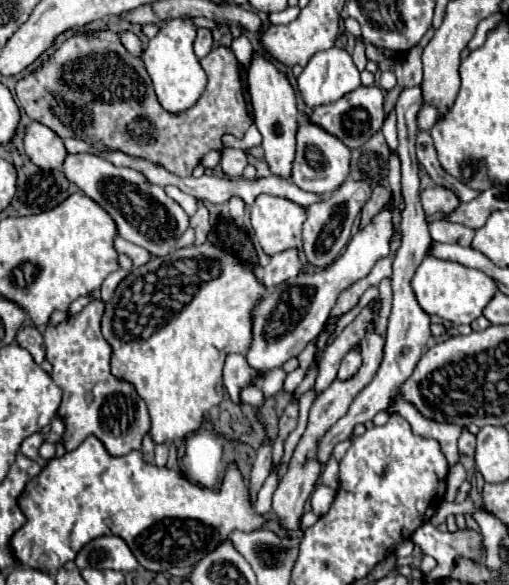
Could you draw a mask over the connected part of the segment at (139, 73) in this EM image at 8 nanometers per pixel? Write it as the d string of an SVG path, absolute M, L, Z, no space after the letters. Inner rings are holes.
M76 33L38 71L16 83L16 95L20 107L32 121L50 127L62 139L76 137L96 143L96 147L144 155L168 167L174 175L188 177L204 153L222 147L222 135L244 137L252 125L232 49L222 45L212 47L200 63L208 75L206 91L192 109L180 115L168 115L154 95L142 57L128 53L116 33ZM74 113L80 115L74 117Z

